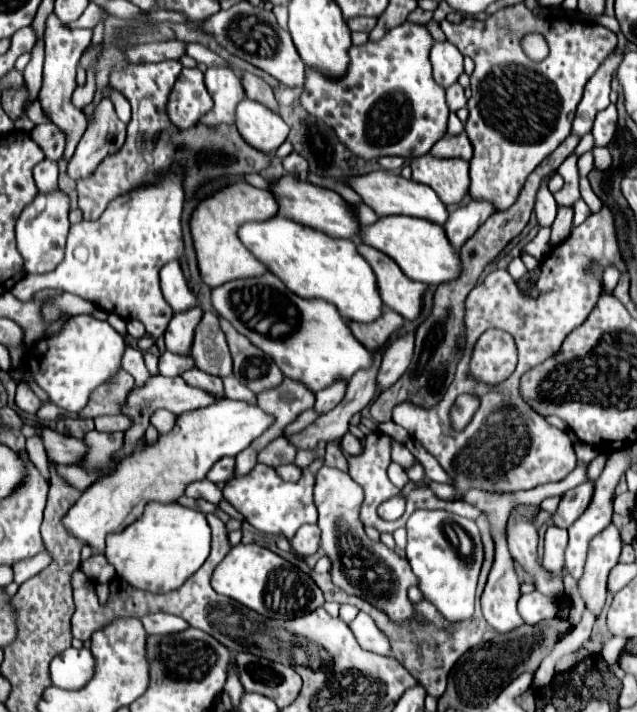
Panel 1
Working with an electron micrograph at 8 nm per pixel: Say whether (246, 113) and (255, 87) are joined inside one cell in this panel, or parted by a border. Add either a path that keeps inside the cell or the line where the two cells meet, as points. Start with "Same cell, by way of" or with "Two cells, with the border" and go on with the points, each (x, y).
Two cells, with the border (246, 98), (258, 101), (258, 103), (265, 105), (274, 113), (279, 114)

